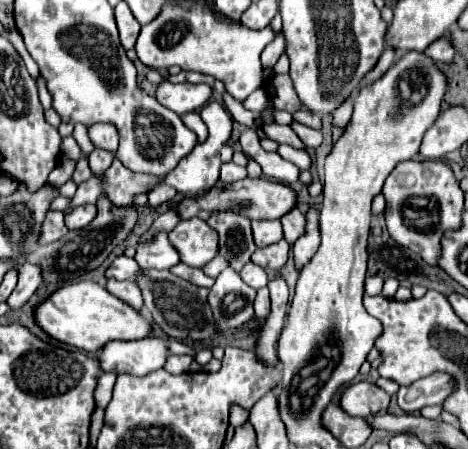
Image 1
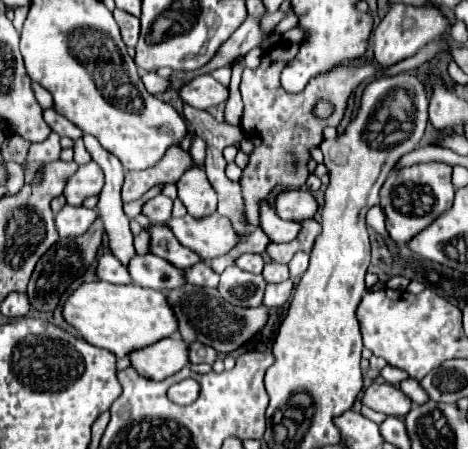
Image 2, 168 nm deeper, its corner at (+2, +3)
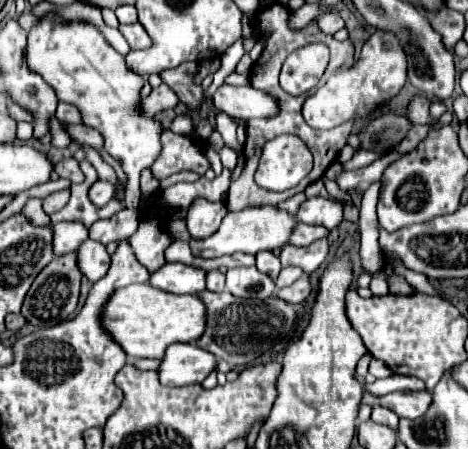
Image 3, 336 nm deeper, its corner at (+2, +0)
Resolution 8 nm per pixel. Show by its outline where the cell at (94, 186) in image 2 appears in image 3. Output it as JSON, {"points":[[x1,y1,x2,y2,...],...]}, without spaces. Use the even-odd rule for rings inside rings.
{"points":[[98,179,88,191,88,197,96,207,104,207,112,199,112,195,114,195,114,185,104,179]]}

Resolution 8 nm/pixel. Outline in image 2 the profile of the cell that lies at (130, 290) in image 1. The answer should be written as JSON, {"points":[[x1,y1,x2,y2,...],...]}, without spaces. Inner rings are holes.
{"points":[[100,254,98,256,96,276,104,282,110,282,110,284,130,284,132,282,128,270,112,254]]}

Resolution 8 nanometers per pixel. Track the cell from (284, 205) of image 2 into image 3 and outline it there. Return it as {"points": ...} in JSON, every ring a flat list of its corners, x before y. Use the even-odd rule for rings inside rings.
{"points":[[312,197,300,205,296,219,308,225,322,225,334,229,342,221,342,205,338,205,332,199]]}

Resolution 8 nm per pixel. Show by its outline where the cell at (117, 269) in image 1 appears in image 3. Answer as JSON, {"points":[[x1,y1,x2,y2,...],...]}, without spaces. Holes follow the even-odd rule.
{"points":[[166,263,158,271,150,273,148,285,166,293,200,293,204,291,204,277,206,273,202,269,194,269,182,263]]}

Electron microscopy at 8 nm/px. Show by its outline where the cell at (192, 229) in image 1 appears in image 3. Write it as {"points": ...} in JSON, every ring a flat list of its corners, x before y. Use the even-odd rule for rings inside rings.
{"points":[[258,207,258,209,244,209,238,213,226,213,222,219,220,229,206,237,206,239,194,239,190,237,190,249,198,257,222,257,222,255,232,255,232,253,258,253,264,249,278,249,288,243,290,231,296,223,296,217,290,217,284,211,278,211,276,207]]}

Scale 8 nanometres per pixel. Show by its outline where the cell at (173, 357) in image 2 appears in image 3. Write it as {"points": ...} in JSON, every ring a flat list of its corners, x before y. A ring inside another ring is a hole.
{"points":[[174,343,166,349,156,371,162,385,188,385,202,383,214,365,216,357,194,343]]}

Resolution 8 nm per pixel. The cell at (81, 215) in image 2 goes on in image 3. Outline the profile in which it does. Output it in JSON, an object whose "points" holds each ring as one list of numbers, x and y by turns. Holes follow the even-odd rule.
{"points":[[82,221,54,223,54,255,76,251,88,239,88,227]]}

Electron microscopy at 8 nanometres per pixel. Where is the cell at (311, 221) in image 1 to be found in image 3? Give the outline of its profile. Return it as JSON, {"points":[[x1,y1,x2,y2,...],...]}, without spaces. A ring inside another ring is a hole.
{"points":[[286,267,280,271,280,277,276,279,276,285,278,287,286,287,286,285,292,285,296,279,302,277,302,269,300,267]]}

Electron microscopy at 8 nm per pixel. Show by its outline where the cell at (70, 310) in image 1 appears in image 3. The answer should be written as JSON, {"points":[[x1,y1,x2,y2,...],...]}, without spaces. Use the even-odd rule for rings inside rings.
{"points":[[128,285,128,287,116,289,108,297,108,301,104,303,102,313,100,313,100,323,102,323,104,331,112,337,112,341,116,341,128,357,132,357,132,359,144,359,144,357,146,359,162,359,168,345,196,341,198,335,202,335,202,331,204,331,206,319,204,319,204,307,196,295,174,295,174,293,158,291,150,285]]}

